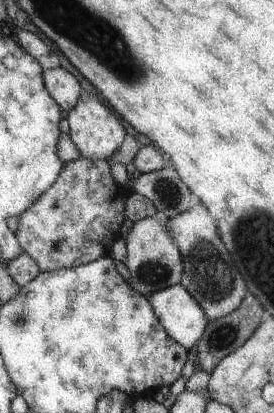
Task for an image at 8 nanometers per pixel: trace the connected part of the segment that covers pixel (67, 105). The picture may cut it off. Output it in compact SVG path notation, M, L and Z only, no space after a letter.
M63 67L44 70L44 84L48 92L65 111L71 111L80 101L81 85L75 75L71 75Z

